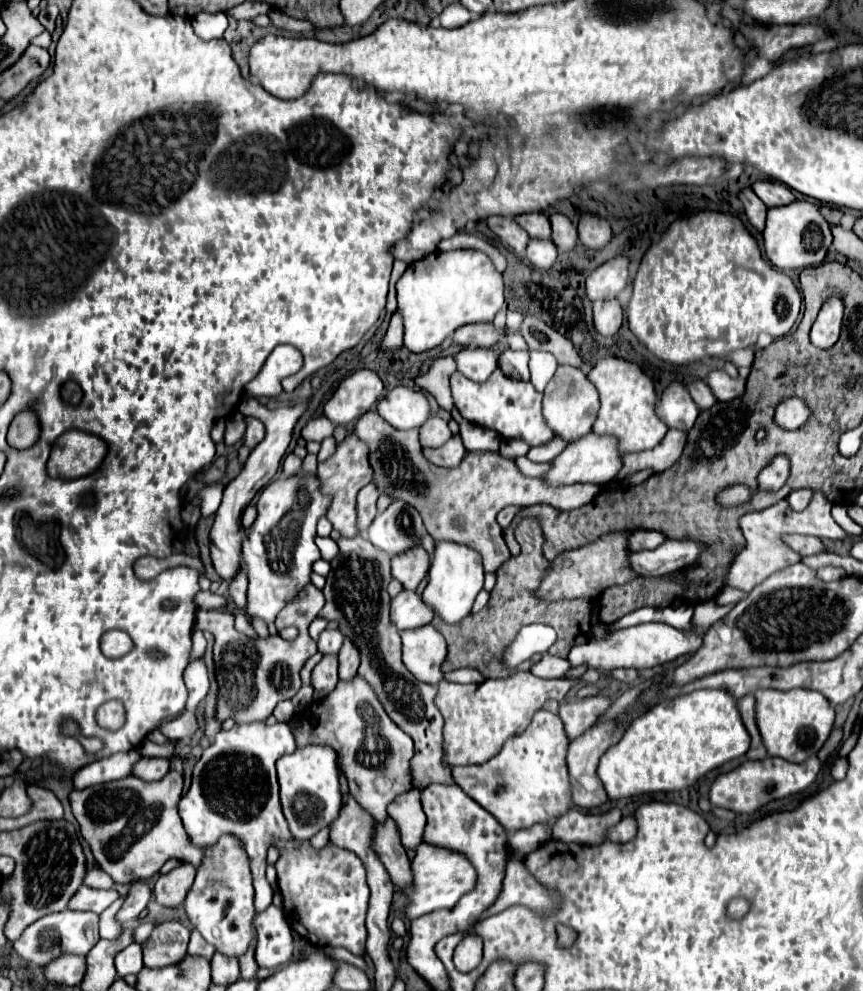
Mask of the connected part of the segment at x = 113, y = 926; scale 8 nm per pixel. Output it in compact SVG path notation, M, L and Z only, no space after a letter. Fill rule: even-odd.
M119 898L117 902L113 902L99 918L99 934L101 934L101 938L107 938L107 940L115 940L117 938L117 934L121 934L121 926L115 922L115 914L117 914L117 910L119 910L119 906L123 904L123 898Z

